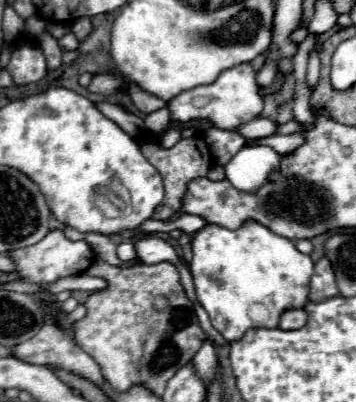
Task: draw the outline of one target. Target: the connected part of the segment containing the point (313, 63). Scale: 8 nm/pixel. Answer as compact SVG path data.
M312 49L312 51L310 51L310 57L308 57L308 77L306 77L308 83L310 83L310 87L314 87L316 81L318 81L318 69L320 69L318 51Z

